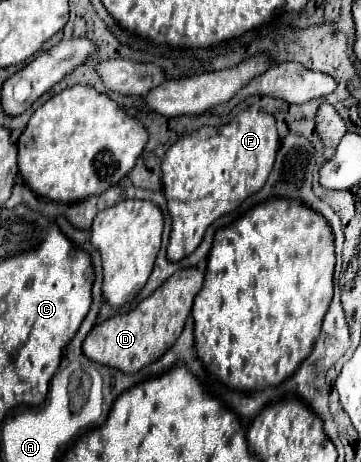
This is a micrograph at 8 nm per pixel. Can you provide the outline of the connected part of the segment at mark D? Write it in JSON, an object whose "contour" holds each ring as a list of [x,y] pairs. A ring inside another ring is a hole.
{"contour":[[[198,268],[178,270],[134,310],[96,324],[82,344],[84,356],[126,374],[134,374],[140,368],[156,362],[180,336],[202,282],[204,272]]]}

